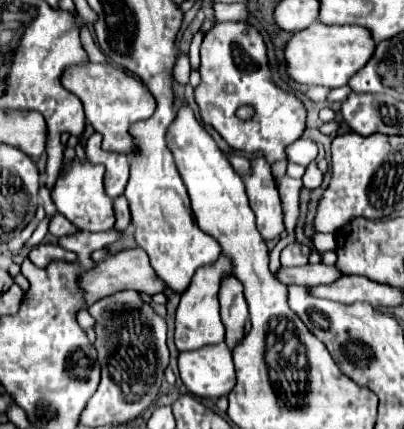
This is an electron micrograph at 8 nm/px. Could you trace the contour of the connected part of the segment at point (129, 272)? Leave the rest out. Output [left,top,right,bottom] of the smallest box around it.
[79,248,167,304]

